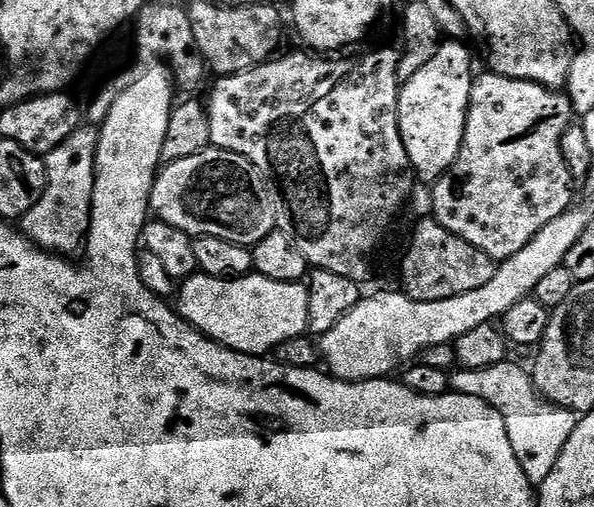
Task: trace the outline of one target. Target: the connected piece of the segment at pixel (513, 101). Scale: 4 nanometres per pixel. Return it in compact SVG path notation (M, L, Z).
M484 71L471 83L471 98L465 123L465 135L461 151L451 164L444 177L434 182L435 194L431 205L435 208L434 220L441 223L453 235L473 243L485 255L497 263L509 255L517 255L545 223L553 223L557 215L572 208L571 184L573 178L569 167L565 167L565 155L561 155L561 135L573 123L571 98L558 89L546 89L545 86L529 81L519 75L504 75Z

